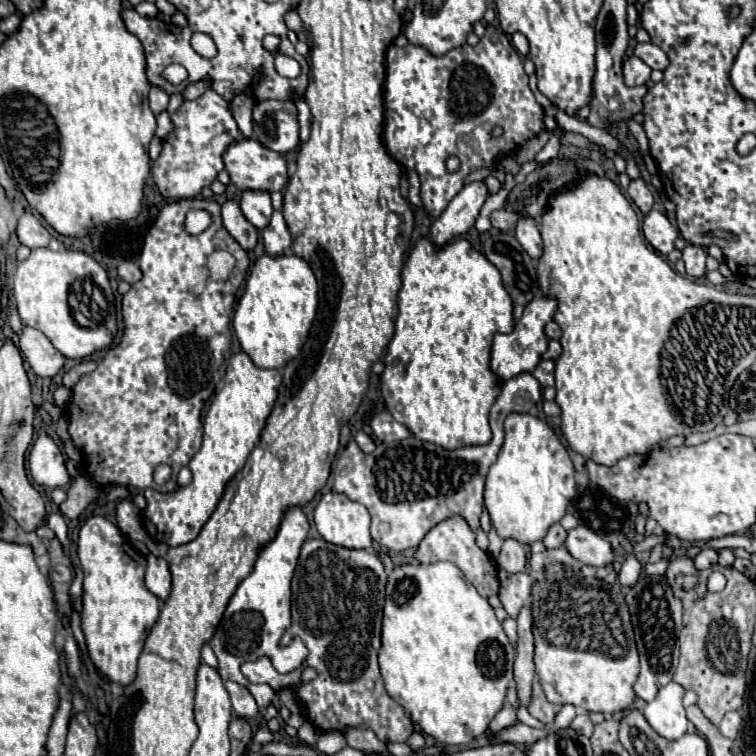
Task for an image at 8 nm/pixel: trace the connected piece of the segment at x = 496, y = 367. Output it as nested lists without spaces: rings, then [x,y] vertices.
[[[539,294],[525,306],[521,320],[515,324],[511,334],[497,334],[493,338],[491,368],[501,380],[509,380],[509,378],[513,378],[521,372],[533,372],[535,370],[535,366],[539,364],[541,354],[547,350],[547,342],[549,342],[543,328],[545,328],[547,322],[553,320],[555,310],[557,310],[557,300]]]

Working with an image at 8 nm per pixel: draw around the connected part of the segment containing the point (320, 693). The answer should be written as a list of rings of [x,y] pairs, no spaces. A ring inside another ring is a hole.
[[[307,540],[301,548],[299,564],[295,568],[293,576],[293,600],[291,600],[291,612],[293,612],[293,624],[281,638],[281,644],[291,644],[293,638],[301,638],[309,650],[309,656],[305,658],[303,666],[289,672],[279,674],[269,658],[259,658],[255,662],[243,664],[241,672],[251,684],[269,684],[273,690],[279,688],[293,688],[299,704],[303,706],[305,718],[319,730],[319,732],[343,732],[343,728],[371,728],[379,740],[383,742],[405,742],[413,734],[413,722],[405,714],[405,710],[387,694],[385,684],[381,680],[379,664],[377,664],[377,652],[381,648],[381,618],[383,618],[383,602],[385,602],[385,584],[387,574],[381,564],[381,560],[367,550],[349,550],[335,544],[319,540]],[[313,666],[319,676],[311,682],[301,682],[303,668]]]

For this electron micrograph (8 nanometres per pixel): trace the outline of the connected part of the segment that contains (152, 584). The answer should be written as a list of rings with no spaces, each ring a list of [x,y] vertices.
[[[147,556],[147,570],[145,570],[145,586],[151,594],[155,594],[159,600],[167,600],[171,592],[171,572],[163,558]]]

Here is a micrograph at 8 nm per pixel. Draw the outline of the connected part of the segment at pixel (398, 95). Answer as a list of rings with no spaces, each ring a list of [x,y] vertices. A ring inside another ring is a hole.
[[[487,26],[487,32],[485,36],[479,40],[477,46],[469,46],[469,44],[463,44],[451,52],[447,52],[445,56],[433,56],[429,54],[425,48],[421,46],[413,46],[413,44],[407,44],[405,48],[399,48],[399,46],[391,46],[387,50],[387,80],[385,80],[385,132],[383,132],[383,138],[385,138],[385,144],[387,144],[387,150],[391,152],[391,156],[403,164],[405,168],[409,170],[415,170],[419,174],[419,182],[421,182],[421,200],[425,204],[425,210],[429,212],[429,216],[435,220],[443,210],[445,206],[451,202],[451,198],[463,188],[465,184],[465,178],[471,170],[479,170],[479,168],[493,168],[497,164],[497,160],[509,152],[515,152],[515,148],[521,148],[529,138],[533,138],[535,134],[539,134],[543,130],[543,108],[537,104],[531,88],[529,88],[529,80],[527,80],[527,74],[523,70],[523,64],[521,64],[521,56],[519,52],[511,46],[507,34],[497,28],[497,26]],[[499,126],[503,130],[501,136],[493,136],[493,128]],[[449,156],[457,156],[459,158],[459,170],[457,172],[447,172],[445,168],[445,162]]]

